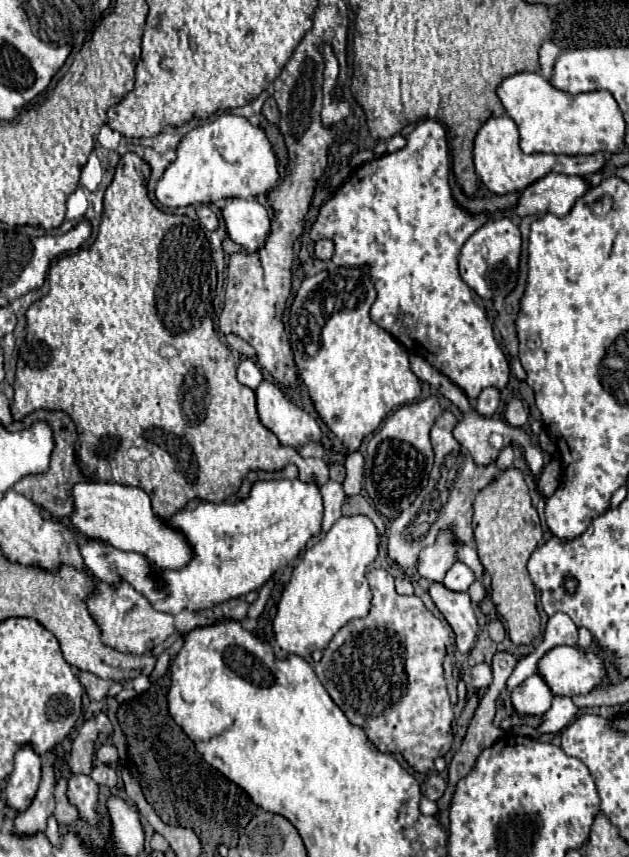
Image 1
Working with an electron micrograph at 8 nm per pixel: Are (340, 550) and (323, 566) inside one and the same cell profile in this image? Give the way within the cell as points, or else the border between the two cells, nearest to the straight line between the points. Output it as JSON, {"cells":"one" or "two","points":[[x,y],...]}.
{"cells":"one","points":[[331,558]]}

